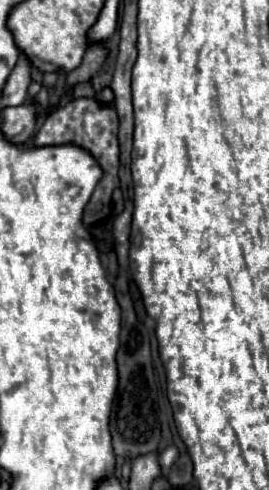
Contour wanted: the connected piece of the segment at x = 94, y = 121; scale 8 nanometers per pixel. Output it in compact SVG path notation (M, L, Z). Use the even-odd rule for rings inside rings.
M73 99L65 107L53 111L45 123L37 131L35 145L65 145L65 143L75 143L91 151L91 155L97 159L97 163L103 169L103 179L97 183L89 205L85 207L83 221L85 225L93 225L99 217L107 217L111 209L111 195L119 187L119 141L117 141L117 131L119 131L119 117L115 113L115 107L103 105L99 99Z

